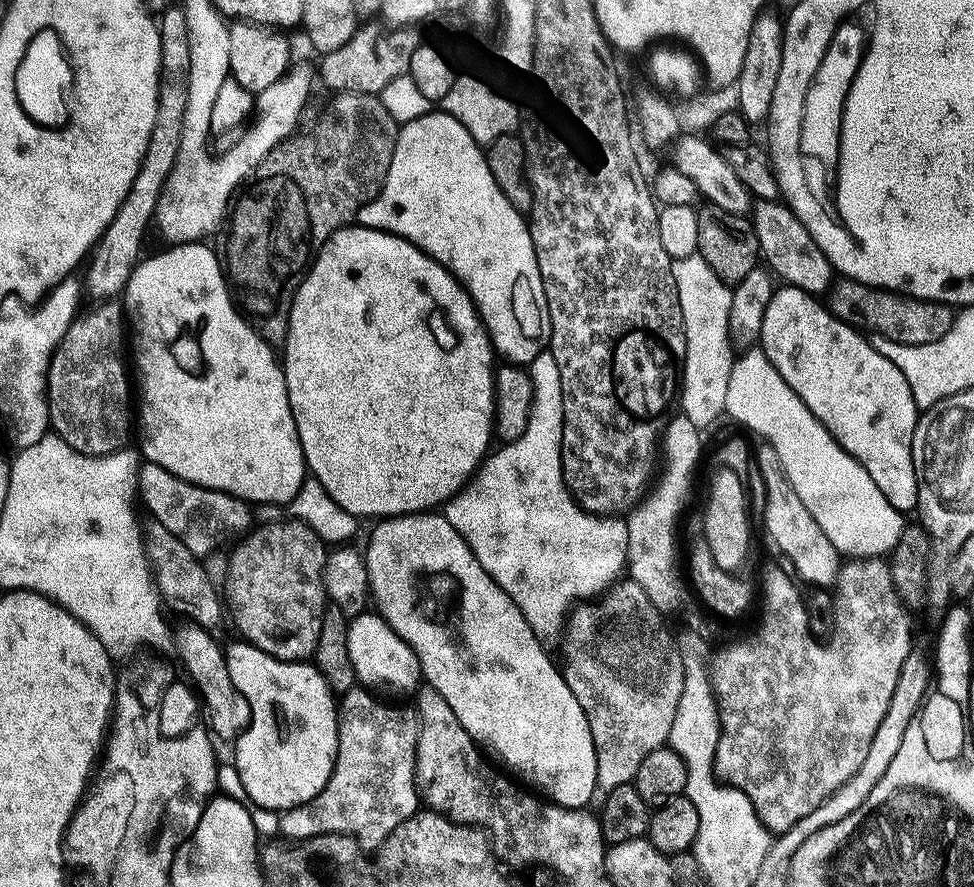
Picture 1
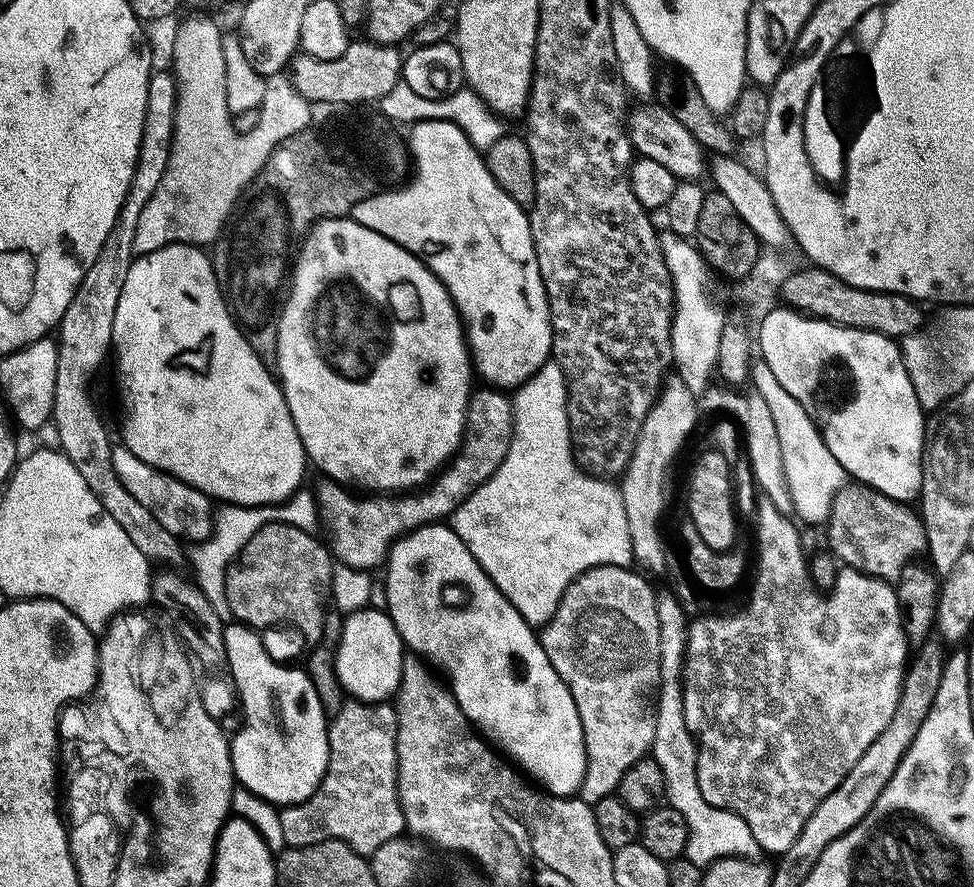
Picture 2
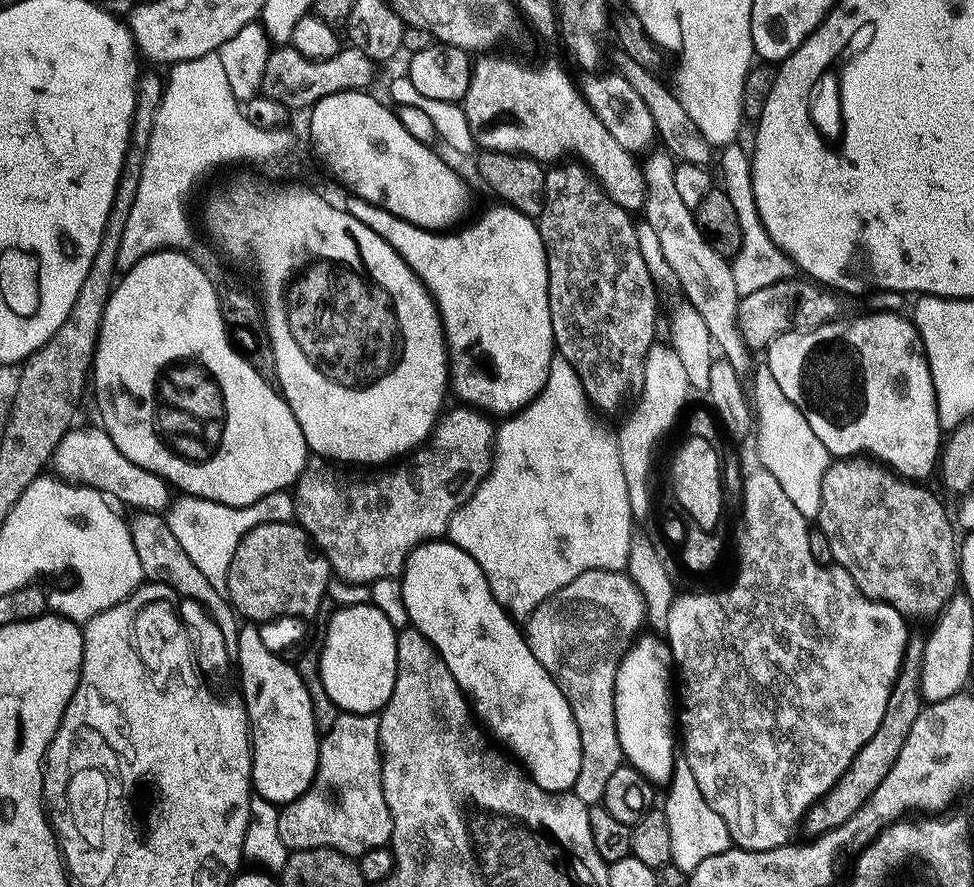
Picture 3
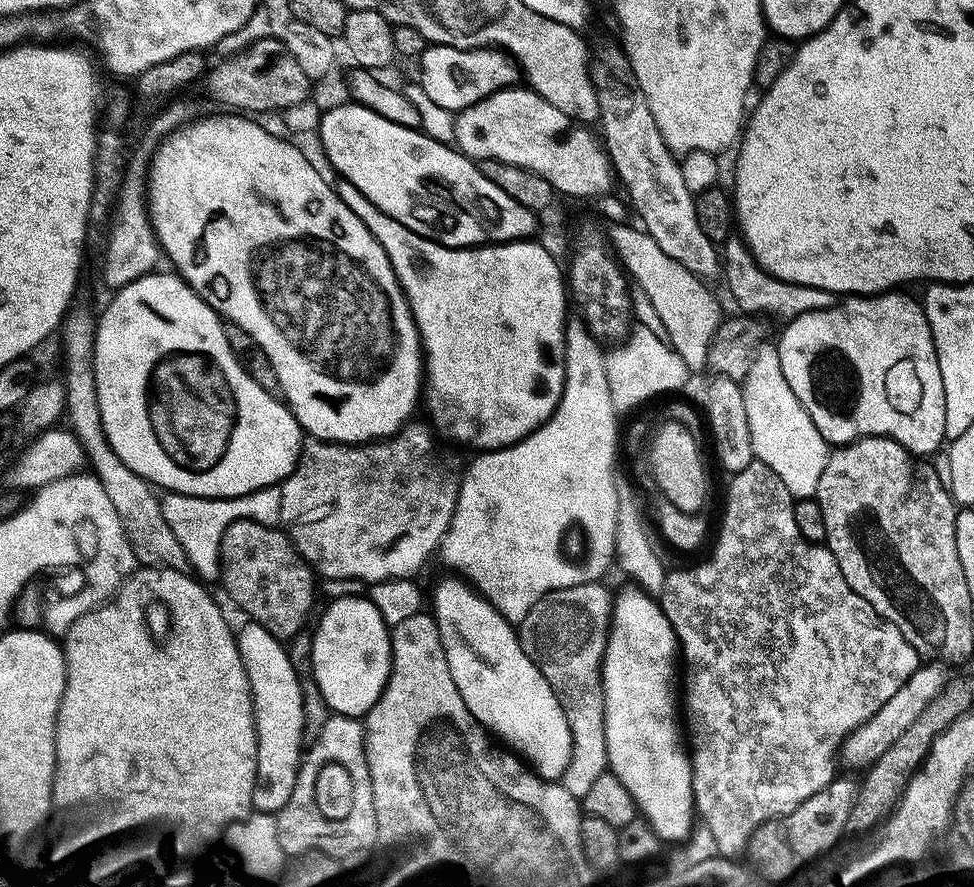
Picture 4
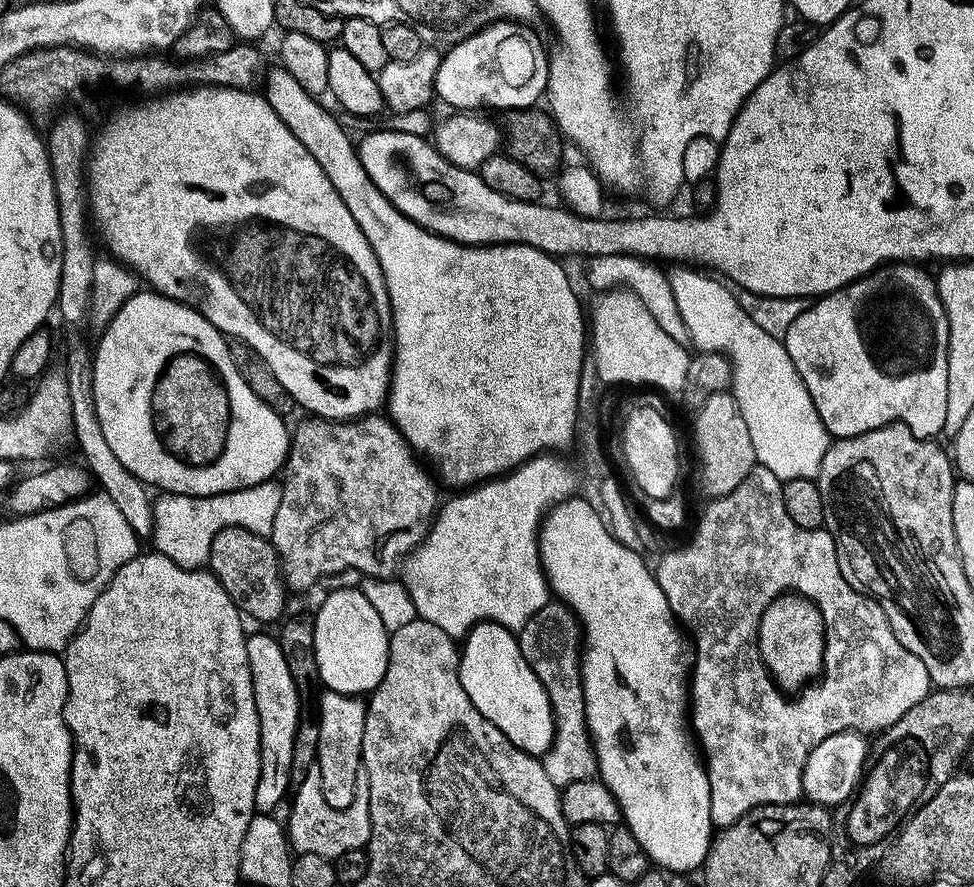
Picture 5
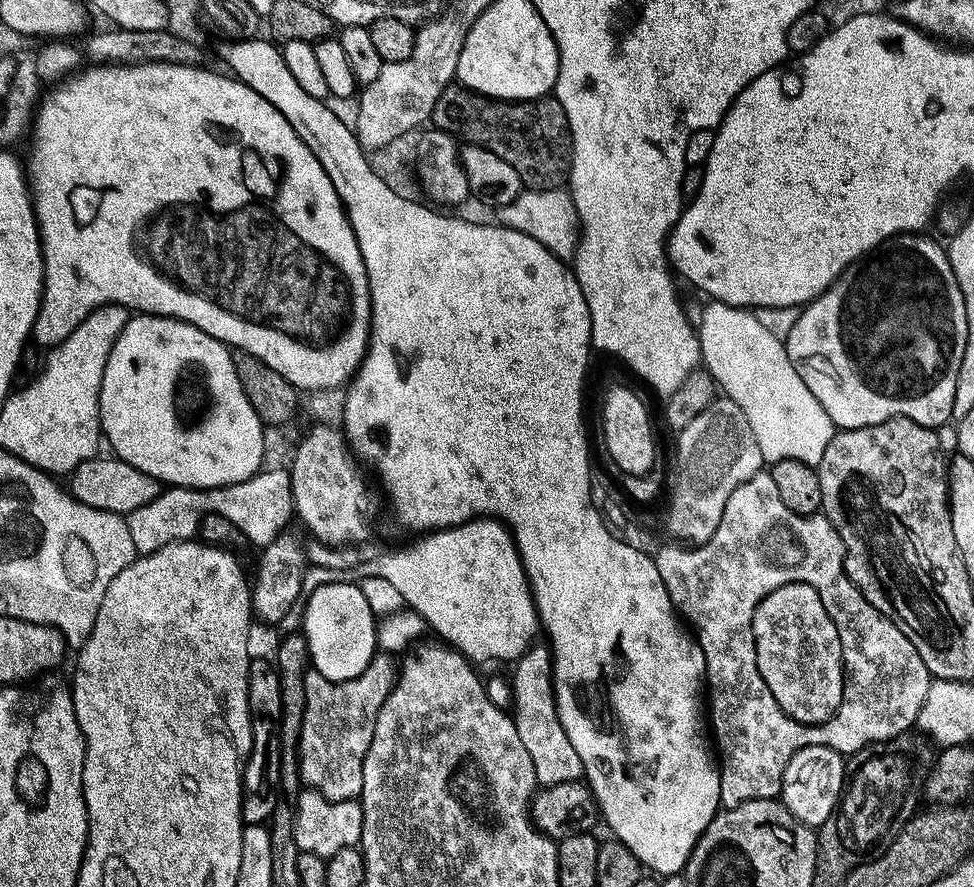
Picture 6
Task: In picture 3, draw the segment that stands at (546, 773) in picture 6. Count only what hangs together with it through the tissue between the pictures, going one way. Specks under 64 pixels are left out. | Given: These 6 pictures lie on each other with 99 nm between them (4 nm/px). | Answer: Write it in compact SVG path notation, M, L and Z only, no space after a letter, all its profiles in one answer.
M595 570L574 578L570 586L558 590L558 594L542 602L542 606L527 617L526 639L530 650L560 687L566 702L570 702L574 722L578 722L578 734L582 738L582 770L578 770L574 794L583 804L603 805L606 782L610 782L610 777L625 763L616 725L616 679L620 663L645 631L644 619L649 616L642 594L629 576L624 572Z

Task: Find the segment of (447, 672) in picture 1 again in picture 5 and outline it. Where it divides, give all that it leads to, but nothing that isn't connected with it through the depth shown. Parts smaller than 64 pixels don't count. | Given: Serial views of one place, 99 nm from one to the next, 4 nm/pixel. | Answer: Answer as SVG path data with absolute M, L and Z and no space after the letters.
M490 623L476 625L462 644L460 677L466 694L470 694L470 702L478 706L478 714L482 714L486 722L494 722L494 726L498 726L498 730L502 730L502 734L506 734L506 738L510 738L518 750L537 758L543 758L551 752L556 742L556 716L552 713L552 703L542 682L538 682L538 674L534 674L530 662L526 662L519 639L509 628Z

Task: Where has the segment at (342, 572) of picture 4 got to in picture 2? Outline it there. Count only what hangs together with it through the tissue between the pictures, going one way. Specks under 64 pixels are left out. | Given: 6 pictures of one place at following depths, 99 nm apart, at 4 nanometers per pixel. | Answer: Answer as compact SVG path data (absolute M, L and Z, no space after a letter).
M477 387L468 403L468 428L456 459L431 484L411 494L372 494L365 498L330 479L315 486L320 523L323 531L328 531L327 543L333 557L341 565L371 573L372 568L383 569L387 565L392 547L402 537L431 524L445 523L506 462L516 433L515 409L513 397L507 391Z

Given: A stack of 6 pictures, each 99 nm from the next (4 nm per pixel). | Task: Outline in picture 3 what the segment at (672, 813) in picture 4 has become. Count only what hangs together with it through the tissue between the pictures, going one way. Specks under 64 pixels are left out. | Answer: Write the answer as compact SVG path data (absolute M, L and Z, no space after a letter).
M644 634L637 639L633 644L631 650L624 656L623 662L620 663L620 669L618 670L618 678L616 679L616 725L618 726L618 738L620 739L620 745L624 751L624 759L631 767L637 768L645 778L651 784L657 786L664 786L672 779L672 773L676 770L678 763L678 736L672 733L672 724L674 728L674 665L672 662L672 650L668 647L667 643L663 639L660 640L656 636L648 636Z

